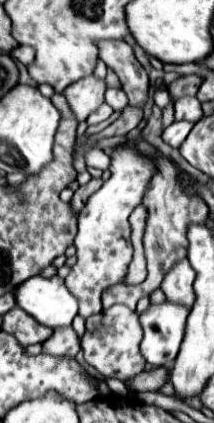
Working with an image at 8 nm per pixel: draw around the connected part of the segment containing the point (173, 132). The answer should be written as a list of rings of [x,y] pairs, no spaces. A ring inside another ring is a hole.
[[[175,121],[175,123],[171,123],[171,125],[163,131],[161,137],[163,137],[163,141],[165,141],[167,145],[179,149],[181,143],[187,139],[191,127],[193,127],[193,123],[187,123],[187,121]]]

